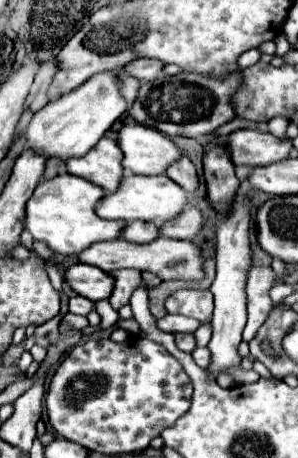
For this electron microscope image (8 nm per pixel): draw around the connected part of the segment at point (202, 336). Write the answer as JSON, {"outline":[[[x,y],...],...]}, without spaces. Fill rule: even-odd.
{"outline":[[[202,323],[202,325],[194,331],[194,337],[196,337],[198,347],[206,347],[206,343],[208,343],[210,337],[212,337],[212,325],[210,325],[210,323]]]}

